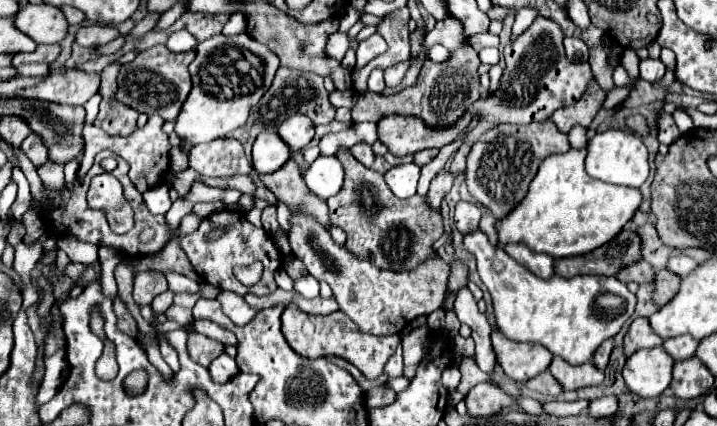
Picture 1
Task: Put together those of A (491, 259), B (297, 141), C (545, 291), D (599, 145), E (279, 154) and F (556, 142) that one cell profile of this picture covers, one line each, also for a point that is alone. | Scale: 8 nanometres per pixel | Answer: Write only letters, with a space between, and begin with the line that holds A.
A C
B
D
E
F

